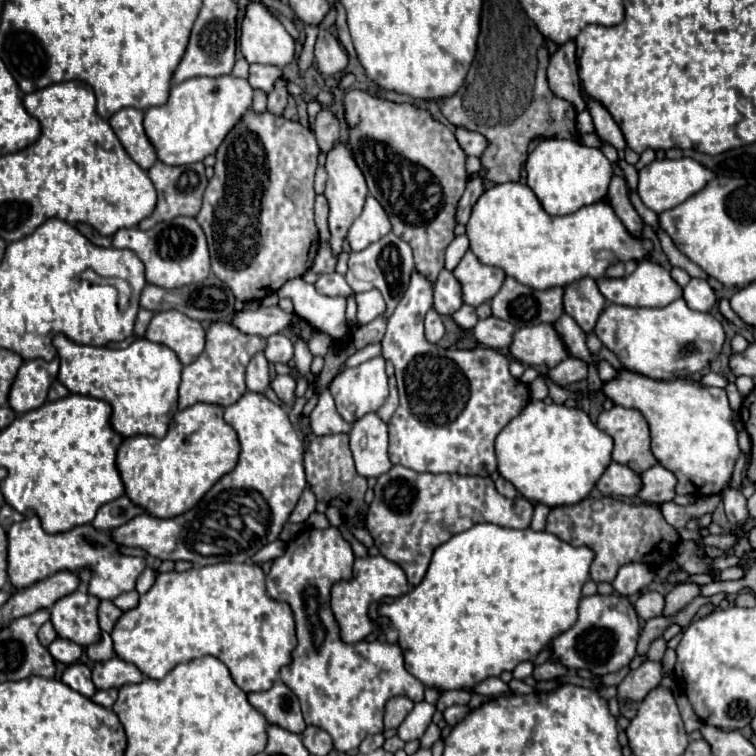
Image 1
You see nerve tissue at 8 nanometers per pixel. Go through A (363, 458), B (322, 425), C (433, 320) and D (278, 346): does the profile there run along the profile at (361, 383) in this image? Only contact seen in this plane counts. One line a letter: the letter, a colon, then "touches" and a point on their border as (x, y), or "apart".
A: touches (363, 416)
B: touches (336, 409)
C: apart
D: apart

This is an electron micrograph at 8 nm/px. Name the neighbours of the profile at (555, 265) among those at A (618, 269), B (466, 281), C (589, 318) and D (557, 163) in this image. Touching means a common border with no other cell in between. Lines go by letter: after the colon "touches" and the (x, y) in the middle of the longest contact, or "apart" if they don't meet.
A: touches (619, 261)
B: touches (485, 263)
C: touches (579, 279)
D: touches (558, 215)

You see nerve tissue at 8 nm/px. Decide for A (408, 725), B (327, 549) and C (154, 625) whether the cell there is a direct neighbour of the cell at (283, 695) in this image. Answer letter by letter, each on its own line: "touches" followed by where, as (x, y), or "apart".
A: apart
B: touches (297, 699)
C: touches (264, 689)

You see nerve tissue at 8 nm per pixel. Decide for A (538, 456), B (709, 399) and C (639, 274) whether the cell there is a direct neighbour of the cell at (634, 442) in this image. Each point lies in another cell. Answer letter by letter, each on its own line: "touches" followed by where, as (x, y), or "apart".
A: touches (607, 435)
B: touches (647, 425)
C: apart

